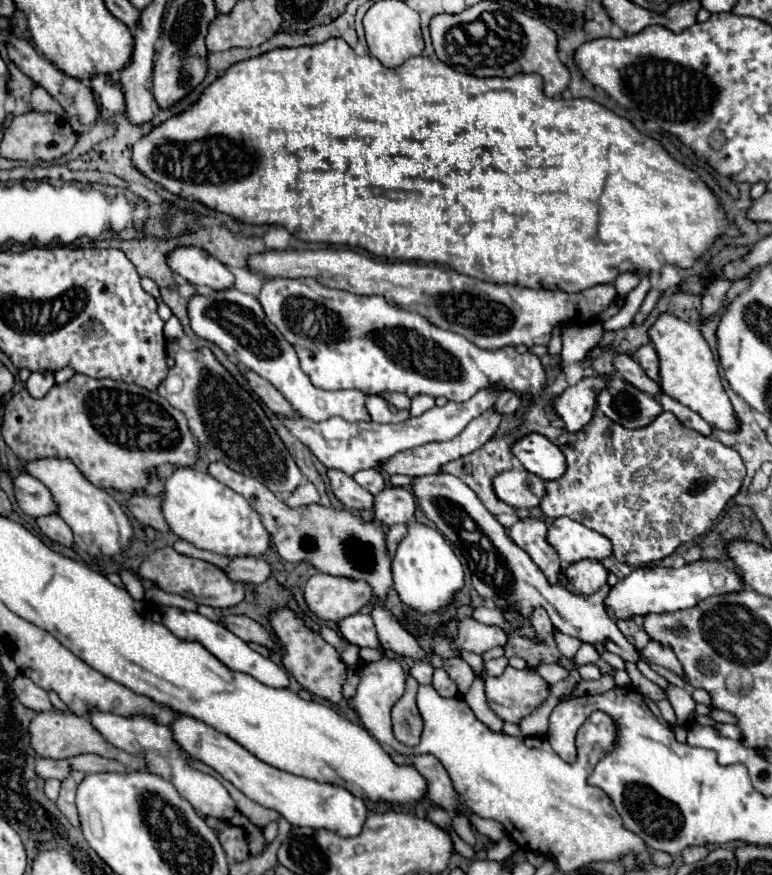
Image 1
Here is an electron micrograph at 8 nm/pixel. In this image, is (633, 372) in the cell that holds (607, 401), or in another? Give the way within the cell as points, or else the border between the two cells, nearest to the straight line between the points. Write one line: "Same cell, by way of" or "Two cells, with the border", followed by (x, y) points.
Two cells, with the border (616, 374), (636, 386), (638, 390), (658, 398)

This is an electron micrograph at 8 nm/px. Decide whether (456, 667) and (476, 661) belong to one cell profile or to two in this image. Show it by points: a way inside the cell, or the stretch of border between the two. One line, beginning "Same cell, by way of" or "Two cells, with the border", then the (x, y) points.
Two cells, with the border (459, 655), (459, 657), (462, 658), (462, 660), (465, 660), (472, 667), (472, 670), (474, 670), (474, 672), (478, 676)

